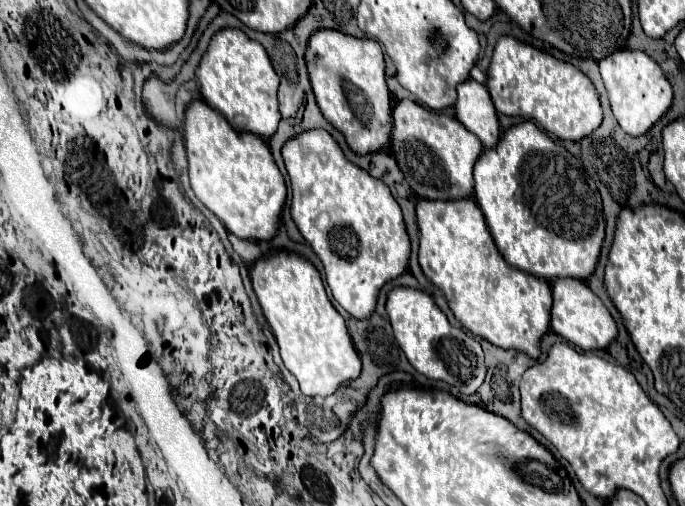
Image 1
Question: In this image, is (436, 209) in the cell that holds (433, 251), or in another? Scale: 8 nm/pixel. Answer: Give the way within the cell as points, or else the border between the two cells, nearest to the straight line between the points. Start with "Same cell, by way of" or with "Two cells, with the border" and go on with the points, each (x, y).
Same cell, by way of (426, 228)

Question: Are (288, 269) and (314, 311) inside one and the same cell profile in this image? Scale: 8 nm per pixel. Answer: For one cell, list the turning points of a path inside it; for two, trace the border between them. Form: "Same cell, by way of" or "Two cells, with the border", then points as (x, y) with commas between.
Same cell, by way of (295, 266)

